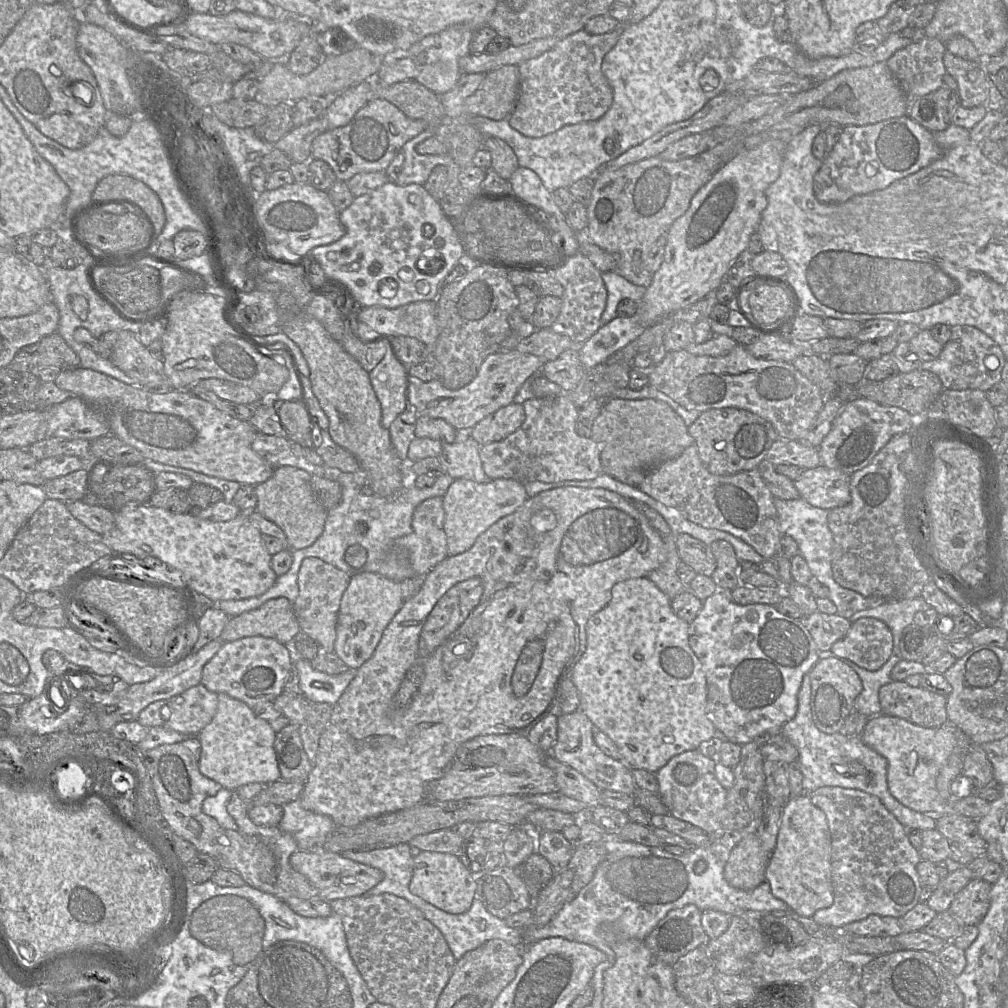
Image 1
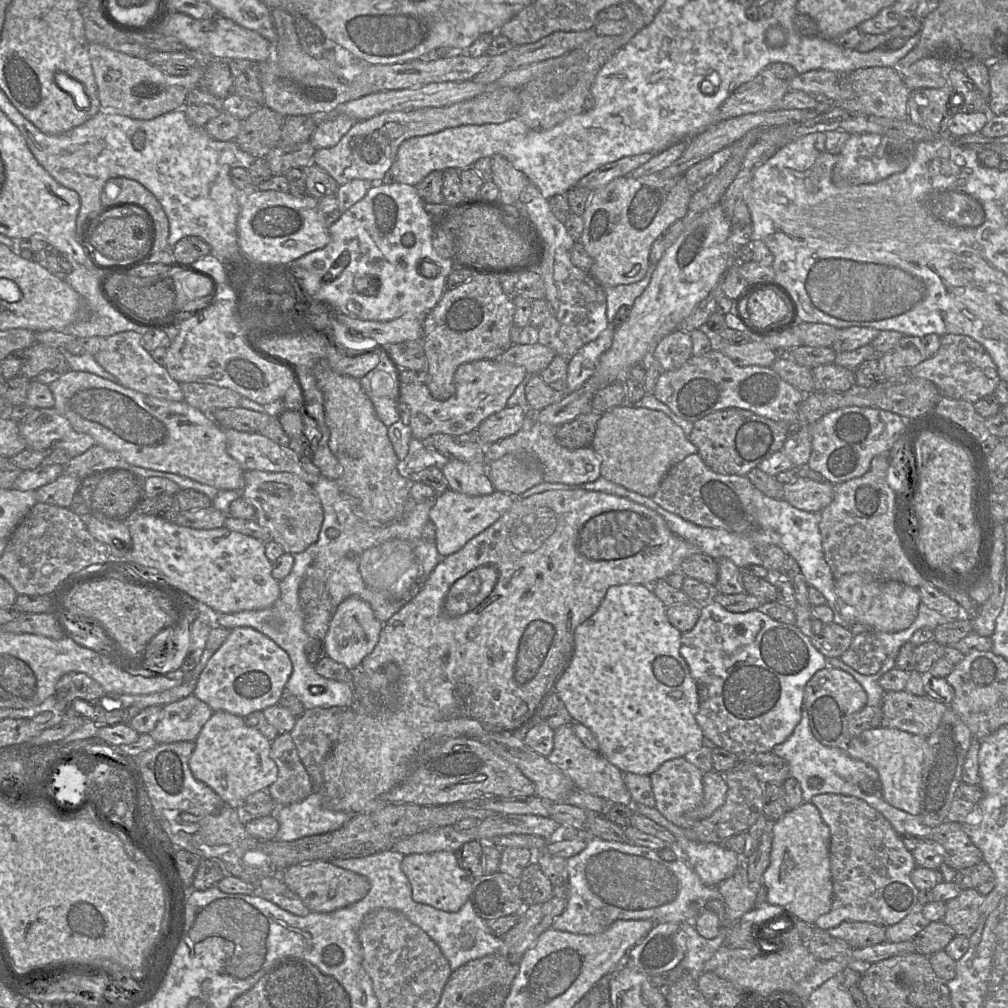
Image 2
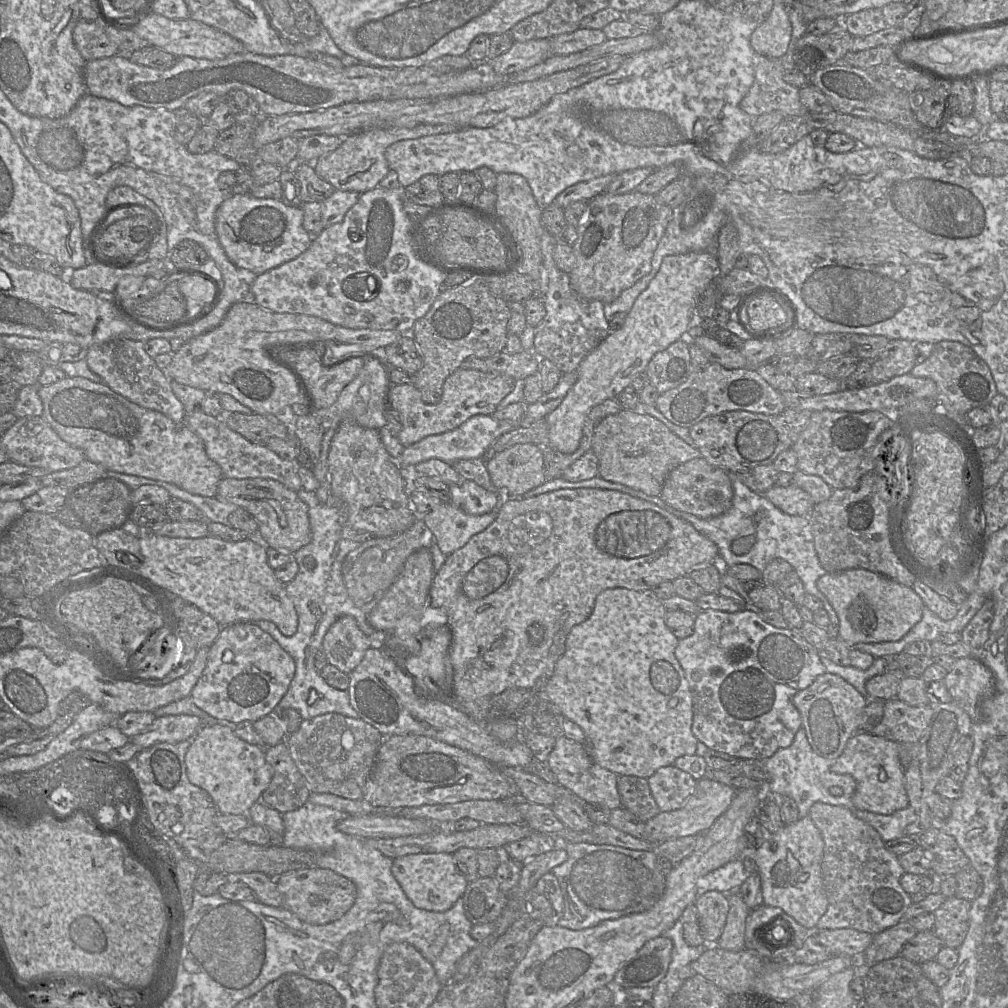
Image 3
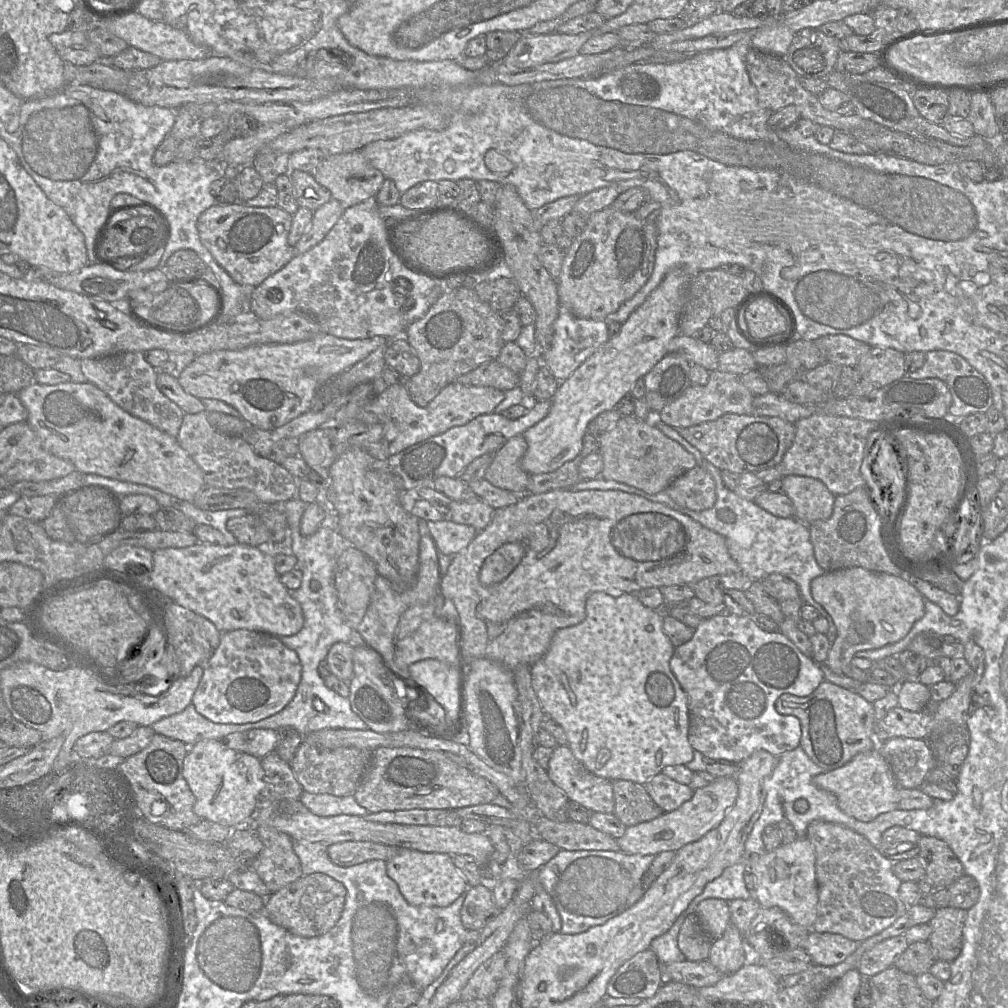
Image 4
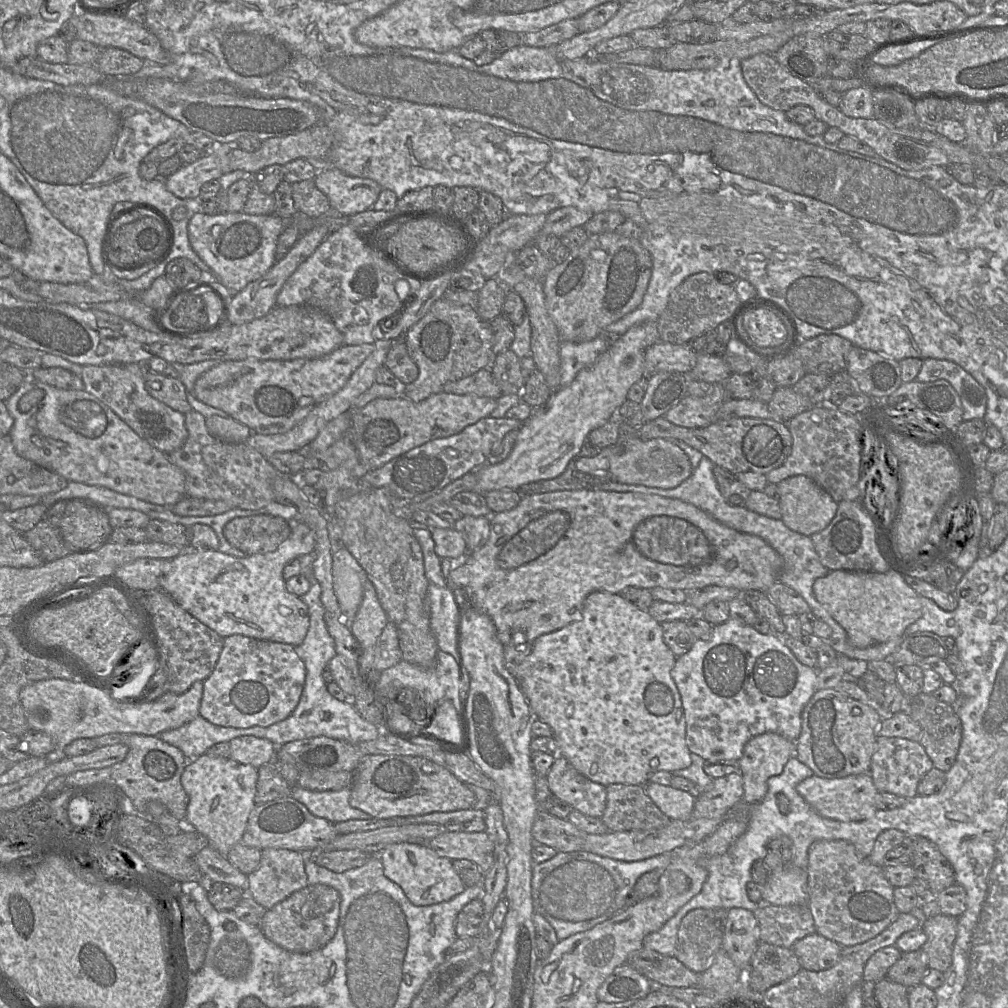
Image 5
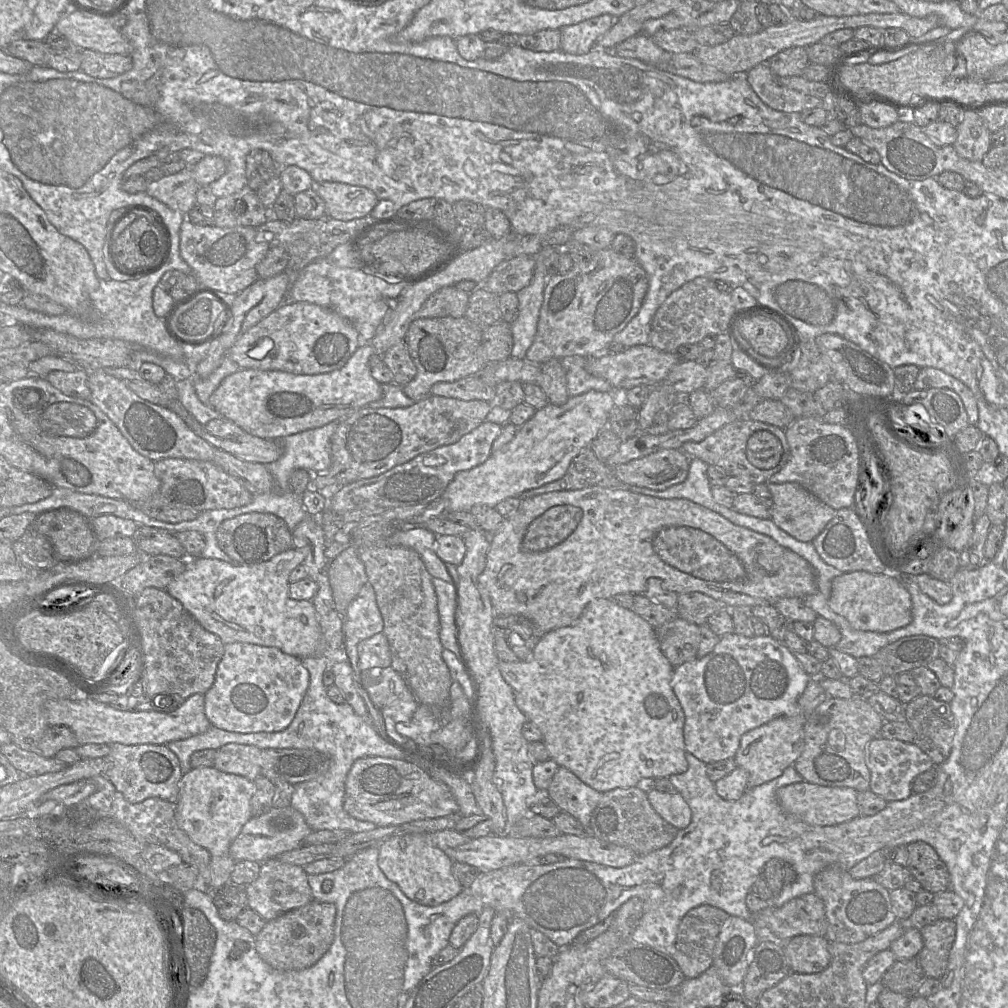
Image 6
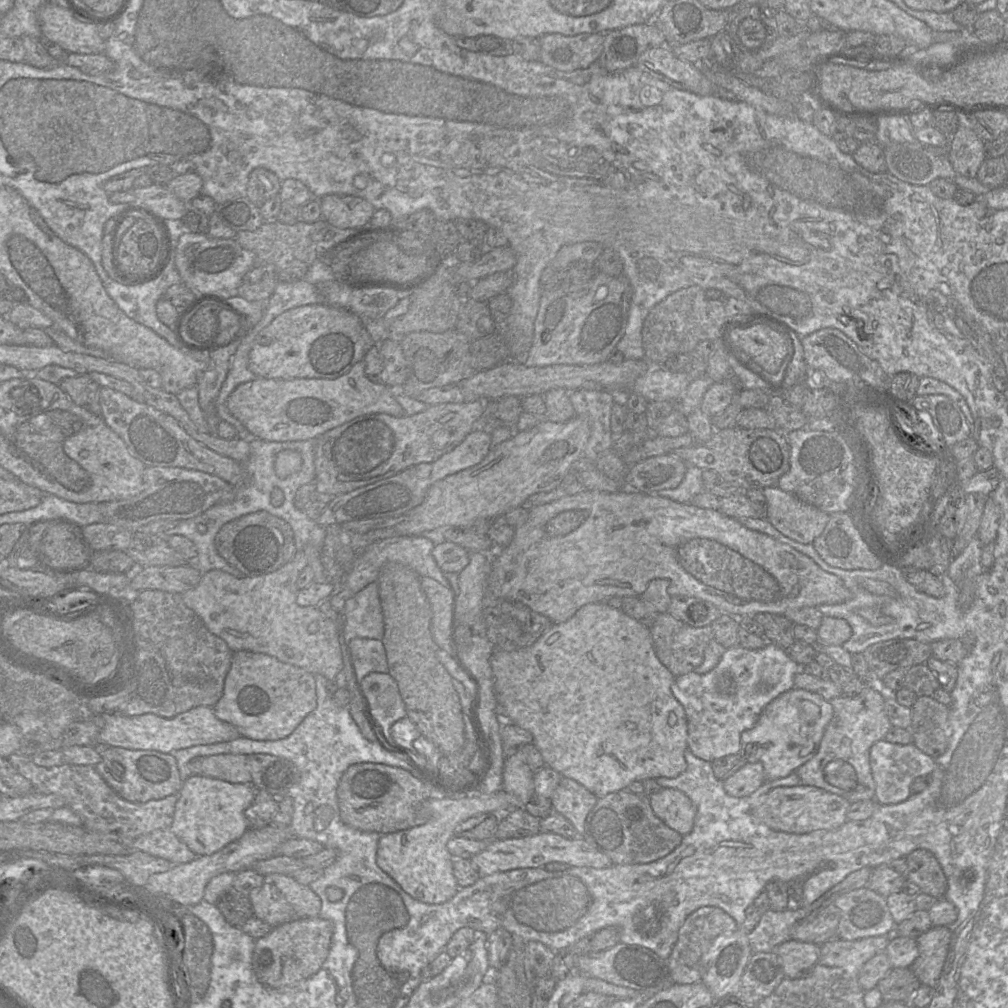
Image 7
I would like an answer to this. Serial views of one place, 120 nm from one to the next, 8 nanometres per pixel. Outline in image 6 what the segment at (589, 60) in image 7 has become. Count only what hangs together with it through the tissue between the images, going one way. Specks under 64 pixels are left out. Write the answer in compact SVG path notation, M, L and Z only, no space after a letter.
M603 14L578 24L561 28L560 50L574 55L590 52L597 40L607 33L615 18L610 14Z

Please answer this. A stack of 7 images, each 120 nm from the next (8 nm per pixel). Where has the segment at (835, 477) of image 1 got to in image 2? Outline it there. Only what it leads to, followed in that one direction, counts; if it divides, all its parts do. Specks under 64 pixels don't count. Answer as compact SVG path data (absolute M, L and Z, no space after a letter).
M800 477L794 483L784 484L783 500L793 507L813 513L820 513L833 500L835 485L827 480L815 481Z

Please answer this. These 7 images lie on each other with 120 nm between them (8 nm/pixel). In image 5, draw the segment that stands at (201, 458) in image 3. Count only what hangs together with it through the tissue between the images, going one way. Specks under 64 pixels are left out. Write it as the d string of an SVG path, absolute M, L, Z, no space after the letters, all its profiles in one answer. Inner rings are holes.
M27 378L20 387L10 396L6 401L6 406L8 408L9 413L14 418L14 425L9 433L15 449L17 453L25 459L31 460L34 463L42 466L56 474L63 476L69 482L80 482L88 485L97 485L103 486L114 491L117 491L122 494L126 494L129 496L133 496L140 500L162 505L162 506L173 506L178 503L182 498L186 496L185 493L185 475L183 471L173 464L168 454L158 450L153 447L150 443L148 443L145 439L141 438L129 425L127 425L110 407L108 407L105 403L103 403L100 399L95 397L94 395L84 390L65 390L54 387L52 385L46 384L44 382L34 381L33 379ZM38 388L42 389L45 393L42 401L33 407L28 412L21 412L19 408L20 399L28 392L33 389Z

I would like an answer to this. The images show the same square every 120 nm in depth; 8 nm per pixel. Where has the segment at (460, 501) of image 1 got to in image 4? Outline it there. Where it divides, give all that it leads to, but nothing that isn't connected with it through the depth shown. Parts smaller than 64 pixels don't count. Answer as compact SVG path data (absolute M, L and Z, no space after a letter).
M448 517L439 521L427 521L427 526L438 551L448 556L464 550L478 532L472 526L455 523Z

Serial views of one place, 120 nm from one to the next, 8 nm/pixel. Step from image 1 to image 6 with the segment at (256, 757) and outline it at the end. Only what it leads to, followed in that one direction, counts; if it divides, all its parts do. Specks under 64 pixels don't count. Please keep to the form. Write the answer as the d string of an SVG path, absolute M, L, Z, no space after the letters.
M214 766L192 768L180 780L176 822L193 842L206 848L212 856L205 880L205 888L210 892L230 882L236 861L230 856L229 849L252 817L251 799L254 793L254 781L220 771Z

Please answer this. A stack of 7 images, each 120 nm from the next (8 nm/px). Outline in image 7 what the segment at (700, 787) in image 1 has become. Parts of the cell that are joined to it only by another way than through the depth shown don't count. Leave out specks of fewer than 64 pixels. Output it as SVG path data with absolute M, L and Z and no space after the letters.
M662 788L649 799L654 814L668 827L682 836L691 832L695 807L685 793L674 788Z

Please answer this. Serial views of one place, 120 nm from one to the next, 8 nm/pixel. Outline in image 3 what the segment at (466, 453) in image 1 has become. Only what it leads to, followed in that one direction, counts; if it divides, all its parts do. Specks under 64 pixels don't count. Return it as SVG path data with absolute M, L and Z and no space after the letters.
M463 480L461 484L452 484L449 488L450 502L466 514L483 515L496 511L501 503L501 498L496 493L470 480Z

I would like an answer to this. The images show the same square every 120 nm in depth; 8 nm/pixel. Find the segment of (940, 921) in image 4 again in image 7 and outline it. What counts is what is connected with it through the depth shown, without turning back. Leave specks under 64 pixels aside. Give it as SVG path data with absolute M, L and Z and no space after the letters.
M932 926L917 937L918 956L911 969L921 984L935 989L948 954L951 931L947 926Z

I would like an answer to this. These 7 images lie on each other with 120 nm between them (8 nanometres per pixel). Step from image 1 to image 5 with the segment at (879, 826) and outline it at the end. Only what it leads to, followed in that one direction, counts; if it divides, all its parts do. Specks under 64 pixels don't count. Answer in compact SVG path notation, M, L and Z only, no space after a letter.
M818 840L808 851L808 891L815 932L841 946L866 942L884 931L900 914L894 903L894 886L886 879L883 868L869 861L845 840Z

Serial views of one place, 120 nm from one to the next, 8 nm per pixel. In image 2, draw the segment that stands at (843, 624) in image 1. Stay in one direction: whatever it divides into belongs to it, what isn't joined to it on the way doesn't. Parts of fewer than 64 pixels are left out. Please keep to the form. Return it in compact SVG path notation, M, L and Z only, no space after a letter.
M835 622L825 624L819 634L811 638L811 642L826 658L840 658L850 647L853 634L850 628Z

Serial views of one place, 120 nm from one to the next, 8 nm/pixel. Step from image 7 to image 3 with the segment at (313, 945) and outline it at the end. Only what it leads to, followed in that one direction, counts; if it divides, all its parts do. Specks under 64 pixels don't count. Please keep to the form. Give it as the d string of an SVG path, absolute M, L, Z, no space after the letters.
M317 866L293 870L276 879L284 898L284 908L313 925L323 925L341 918L353 906L357 896L357 887L350 879Z

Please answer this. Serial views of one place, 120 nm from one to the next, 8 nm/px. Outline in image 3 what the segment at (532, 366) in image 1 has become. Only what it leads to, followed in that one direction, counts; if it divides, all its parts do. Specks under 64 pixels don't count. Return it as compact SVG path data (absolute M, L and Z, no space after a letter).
M460 367L445 380L442 399L434 405L426 404L422 400L419 390L413 384L388 385L386 388L388 408L392 411L393 417L402 425L399 433L400 443L404 447L408 447L425 437L451 431L462 425L472 416L492 415L498 408L499 403L513 390L515 381L513 378L499 373L485 373L475 369Z

